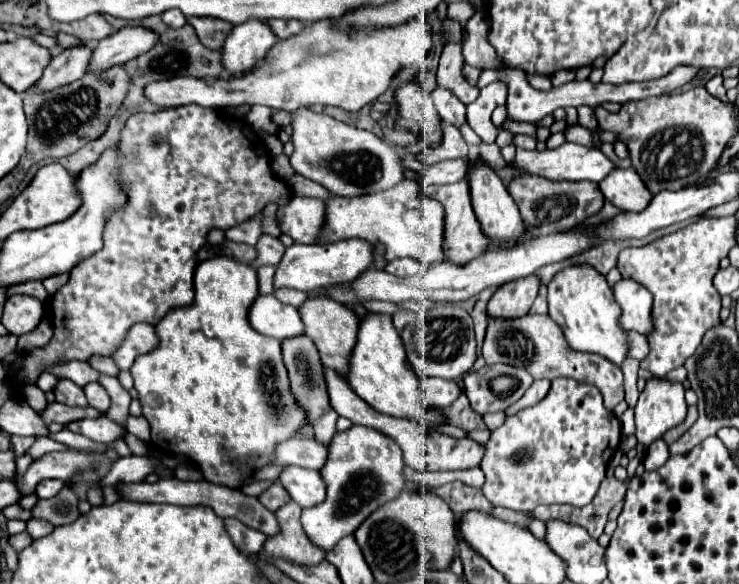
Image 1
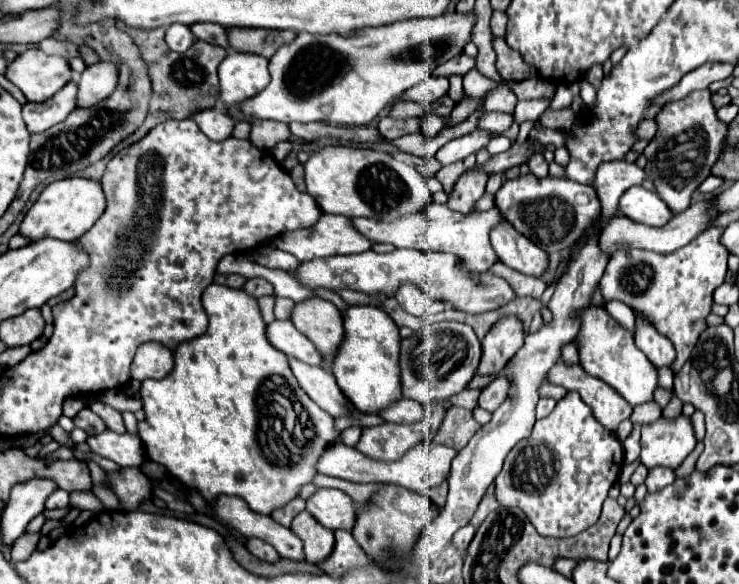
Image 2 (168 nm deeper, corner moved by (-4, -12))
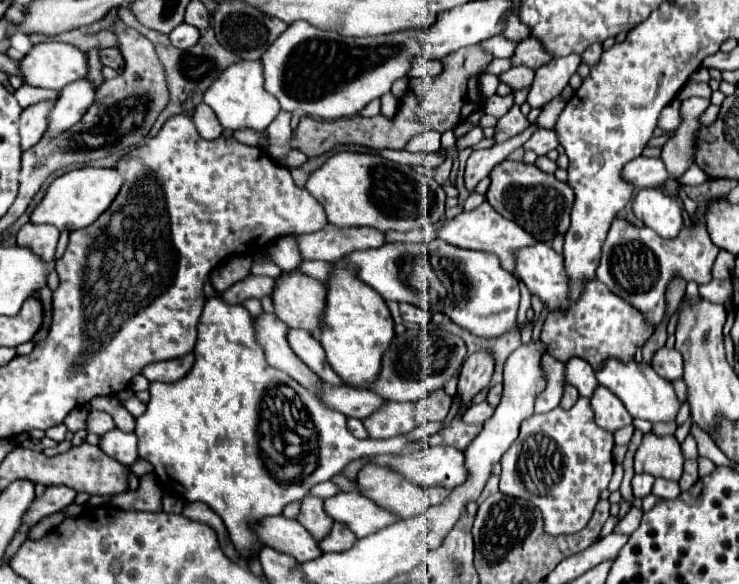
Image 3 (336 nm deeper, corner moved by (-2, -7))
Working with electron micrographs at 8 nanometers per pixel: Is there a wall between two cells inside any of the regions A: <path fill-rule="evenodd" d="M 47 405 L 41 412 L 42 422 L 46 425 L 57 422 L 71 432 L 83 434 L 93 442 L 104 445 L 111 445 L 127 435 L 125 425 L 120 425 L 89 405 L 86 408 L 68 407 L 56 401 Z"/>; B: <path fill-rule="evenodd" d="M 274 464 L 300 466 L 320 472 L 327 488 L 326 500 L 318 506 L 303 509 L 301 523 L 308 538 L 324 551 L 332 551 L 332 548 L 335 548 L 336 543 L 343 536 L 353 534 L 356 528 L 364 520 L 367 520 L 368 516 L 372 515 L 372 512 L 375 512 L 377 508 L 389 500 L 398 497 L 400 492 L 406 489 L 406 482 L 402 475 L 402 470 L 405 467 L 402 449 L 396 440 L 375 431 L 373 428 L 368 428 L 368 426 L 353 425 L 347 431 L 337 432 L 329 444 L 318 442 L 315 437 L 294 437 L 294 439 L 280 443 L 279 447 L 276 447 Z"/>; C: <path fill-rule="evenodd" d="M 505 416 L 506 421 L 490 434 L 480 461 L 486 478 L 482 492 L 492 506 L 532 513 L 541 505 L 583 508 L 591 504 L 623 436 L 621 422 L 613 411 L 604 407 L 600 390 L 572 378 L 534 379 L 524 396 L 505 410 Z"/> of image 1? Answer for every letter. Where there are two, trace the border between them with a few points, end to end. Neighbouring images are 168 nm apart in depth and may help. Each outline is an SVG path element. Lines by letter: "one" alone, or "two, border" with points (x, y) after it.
A: two, border (102, 415), (78, 419), (64, 426)
B: two, border (329, 444), (327, 458), (319, 471)
C: two, border (551, 381), (549, 390), (542, 399), (507, 416)

